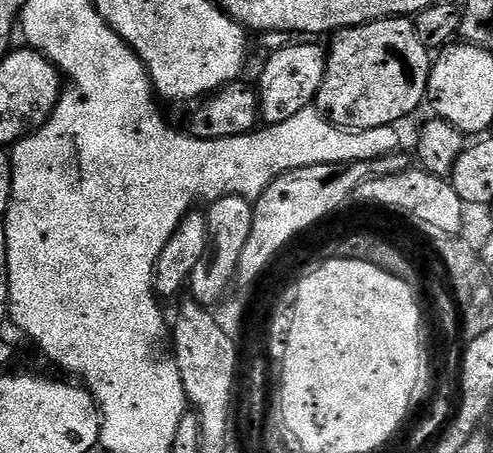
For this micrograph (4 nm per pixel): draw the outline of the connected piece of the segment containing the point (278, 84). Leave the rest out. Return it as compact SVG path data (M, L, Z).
M317 42L289 44L286 48L277 48L265 60L261 68L261 77L255 81L255 87L261 97L261 119L266 125L280 124L287 118L295 118L299 110L310 107L316 101L321 83L325 77L326 49Z

